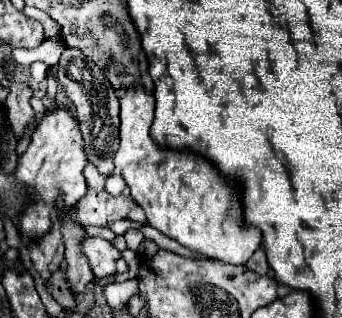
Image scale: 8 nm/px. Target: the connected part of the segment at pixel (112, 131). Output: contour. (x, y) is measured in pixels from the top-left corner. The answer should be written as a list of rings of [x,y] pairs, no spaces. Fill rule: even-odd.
[[[72,47],[64,49],[60,63],[56,65],[56,77],[62,83],[68,99],[76,107],[76,117],[80,121],[80,131],[82,131],[82,137],[84,137],[84,143],[86,143],[84,149],[86,149],[90,163],[94,167],[98,167],[98,171],[104,177],[112,175],[112,171],[114,171],[112,157],[114,157],[114,153],[118,149],[118,141],[120,141],[118,139],[120,105],[118,105],[116,91],[112,89],[112,85],[104,77],[102,69],[94,61],[90,61],[80,49],[72,49]]]

